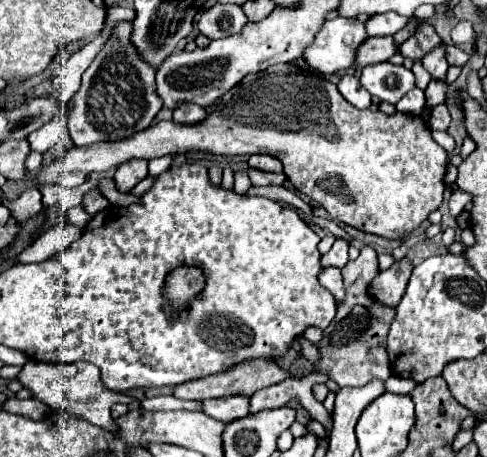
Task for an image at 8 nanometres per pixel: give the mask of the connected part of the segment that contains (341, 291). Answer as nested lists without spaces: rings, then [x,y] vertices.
[[[325,268],[319,276],[319,282],[337,298],[337,302],[345,300],[345,288],[341,280],[341,270],[339,268]]]

